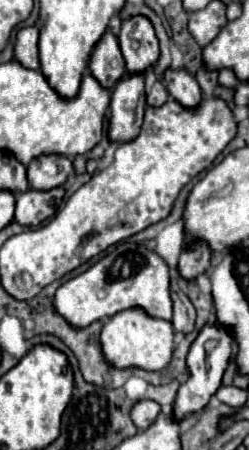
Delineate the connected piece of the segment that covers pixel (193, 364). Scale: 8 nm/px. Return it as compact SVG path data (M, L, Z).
M215 322L215 324L205 324L201 328L201 332L197 334L197 338L191 344L191 350L187 354L189 378L181 384L181 388L177 392L177 400L175 400L175 408L173 408L173 416L177 420L183 420L185 414L203 410L209 404L209 398L221 386L221 376L223 376L229 356L231 356L231 342L233 342L233 336L227 326L221 326Z

